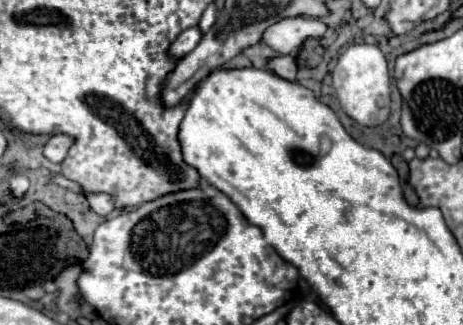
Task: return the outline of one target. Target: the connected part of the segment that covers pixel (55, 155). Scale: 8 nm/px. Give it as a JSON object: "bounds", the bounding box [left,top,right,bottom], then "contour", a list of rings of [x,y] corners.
{"bounds":[43,135,75,163],"contour":[[[53,135],[43,147],[43,155],[53,163],[61,163],[67,157],[71,143],[75,143],[75,139],[71,139],[69,135]]]}

